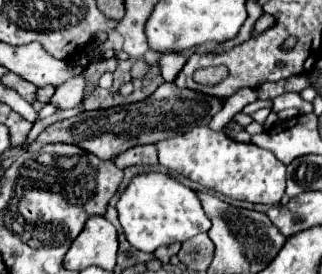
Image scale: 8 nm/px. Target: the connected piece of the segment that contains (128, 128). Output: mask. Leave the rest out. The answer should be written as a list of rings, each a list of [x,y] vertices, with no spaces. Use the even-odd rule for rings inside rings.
[[[162,83],[144,101],[104,109],[104,115],[102,113],[82,113],[78,117],[48,125],[36,137],[36,141],[42,145],[74,143],[74,145],[82,147],[84,151],[94,153],[100,159],[112,159],[118,153],[132,149],[136,145],[156,143],[160,139],[170,139],[174,135],[182,135],[182,133],[190,131],[192,127],[208,125],[212,121],[212,117],[222,109],[222,105],[224,105],[224,99],[218,99],[214,95],[198,93],[192,89],[178,89],[174,83]]]

